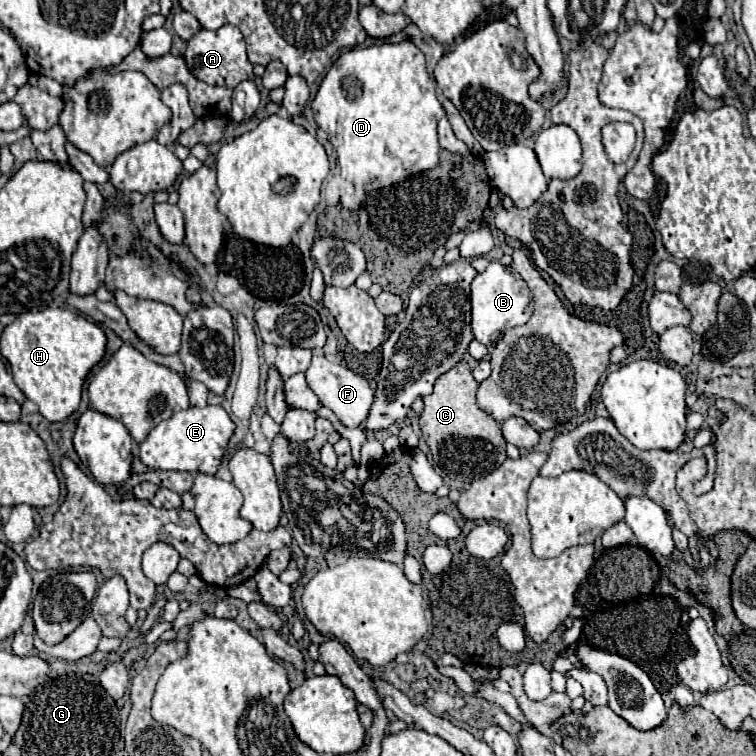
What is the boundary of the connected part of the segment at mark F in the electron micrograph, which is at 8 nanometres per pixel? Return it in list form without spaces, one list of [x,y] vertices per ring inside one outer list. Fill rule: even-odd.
[[[321,352],[313,354],[311,366],[307,368],[305,376],[307,376],[307,382],[309,382],[311,390],[315,390],[315,394],[323,402],[323,406],[327,406],[329,410],[333,410],[335,416],[345,426],[359,426],[359,424],[363,424],[363,420],[369,414],[369,406],[373,402],[373,392],[369,388],[369,382],[363,376],[351,372],[349,368],[345,368],[345,366],[341,366],[337,362],[327,360]]]

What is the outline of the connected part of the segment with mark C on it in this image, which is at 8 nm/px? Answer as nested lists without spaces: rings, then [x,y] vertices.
[[[461,360],[437,378],[433,394],[423,398],[423,412],[419,416],[423,440],[427,442],[435,464],[445,470],[449,478],[461,484],[471,484],[475,478],[487,476],[507,458],[501,424],[475,404],[477,386],[479,384],[473,380],[469,364]]]

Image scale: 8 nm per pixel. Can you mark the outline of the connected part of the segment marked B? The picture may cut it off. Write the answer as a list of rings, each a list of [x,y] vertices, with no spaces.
[[[491,262],[487,270],[471,282],[471,332],[475,340],[493,346],[509,328],[525,324],[529,320],[527,310],[531,310],[531,300],[531,292],[519,274],[499,262]]]

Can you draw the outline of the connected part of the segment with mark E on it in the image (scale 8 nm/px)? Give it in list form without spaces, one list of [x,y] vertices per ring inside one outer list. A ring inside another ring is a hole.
[[[191,406],[187,410],[173,414],[169,420],[163,420],[147,434],[147,438],[139,444],[139,460],[149,468],[215,474],[217,460],[225,454],[233,430],[235,424],[231,422],[223,406]]]

